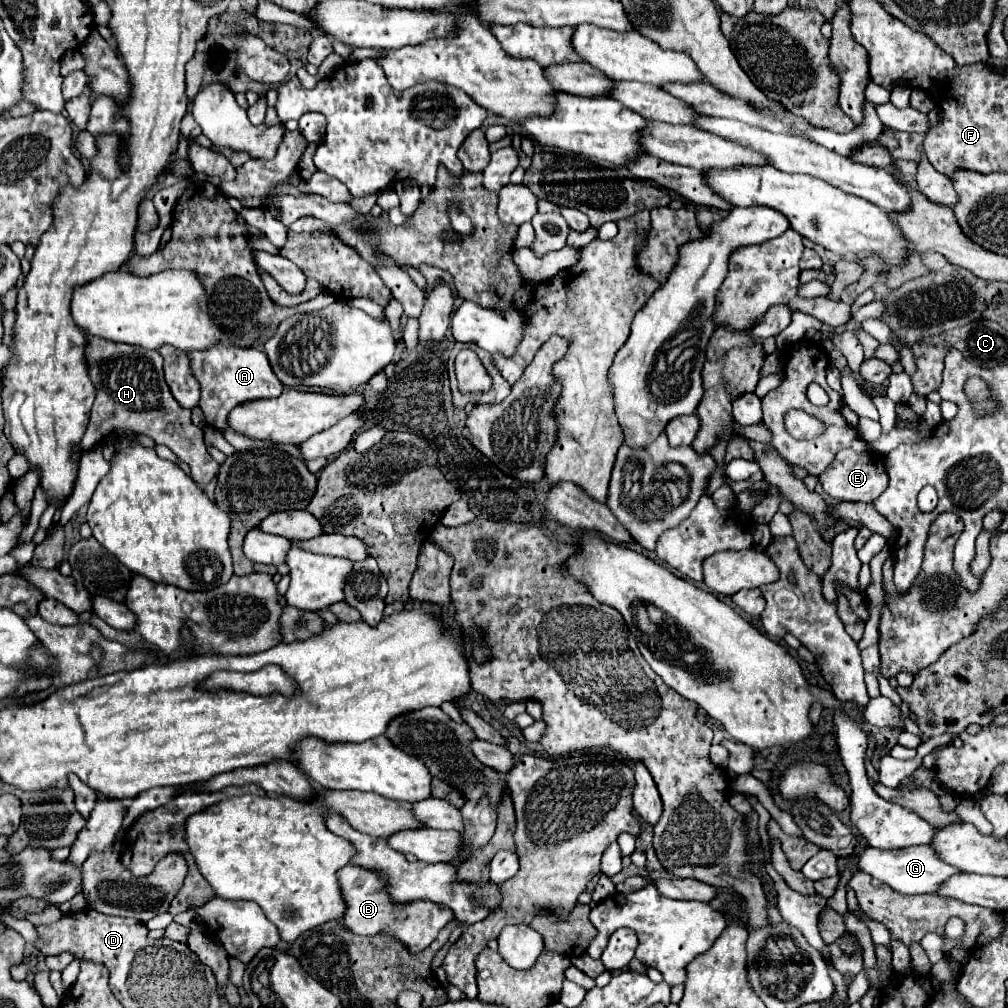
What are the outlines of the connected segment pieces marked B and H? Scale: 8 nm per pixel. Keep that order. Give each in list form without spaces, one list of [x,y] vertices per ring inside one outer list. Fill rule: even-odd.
[[[349,864],[343,866],[337,872],[337,880],[341,886],[343,900],[347,904],[347,910],[343,914],[343,926],[349,932],[355,932],[359,936],[389,932],[391,936],[405,942],[409,952],[413,952],[413,954],[427,948],[435,940],[439,930],[453,918],[453,912],[449,908],[439,906],[435,902],[427,902],[427,900],[417,900],[417,902],[409,902],[409,904],[395,904],[387,896],[383,880],[379,880],[379,876],[375,876],[373,872],[369,872],[365,868],[359,868],[359,866],[349,866]]]
[[[89,336],[85,356],[97,396],[87,432],[75,446],[77,452],[89,452],[91,448],[105,444],[105,440],[111,436],[117,436],[117,432],[145,434],[153,438],[155,444],[165,444],[173,454],[177,454],[179,460],[187,462],[197,484],[207,484],[217,476],[219,464],[211,458],[203,444],[203,430],[191,422],[191,410],[181,408],[169,392],[169,386],[163,378],[163,358],[157,350]]]

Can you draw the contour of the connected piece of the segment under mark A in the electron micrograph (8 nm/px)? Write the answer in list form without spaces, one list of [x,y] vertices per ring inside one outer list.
[[[215,344],[205,352],[187,352],[191,360],[193,376],[201,384],[199,408],[211,428],[223,430],[227,424],[227,412],[235,406],[255,398],[275,398],[283,392],[283,384],[271,370],[267,354],[259,348],[231,348],[231,344]]]

